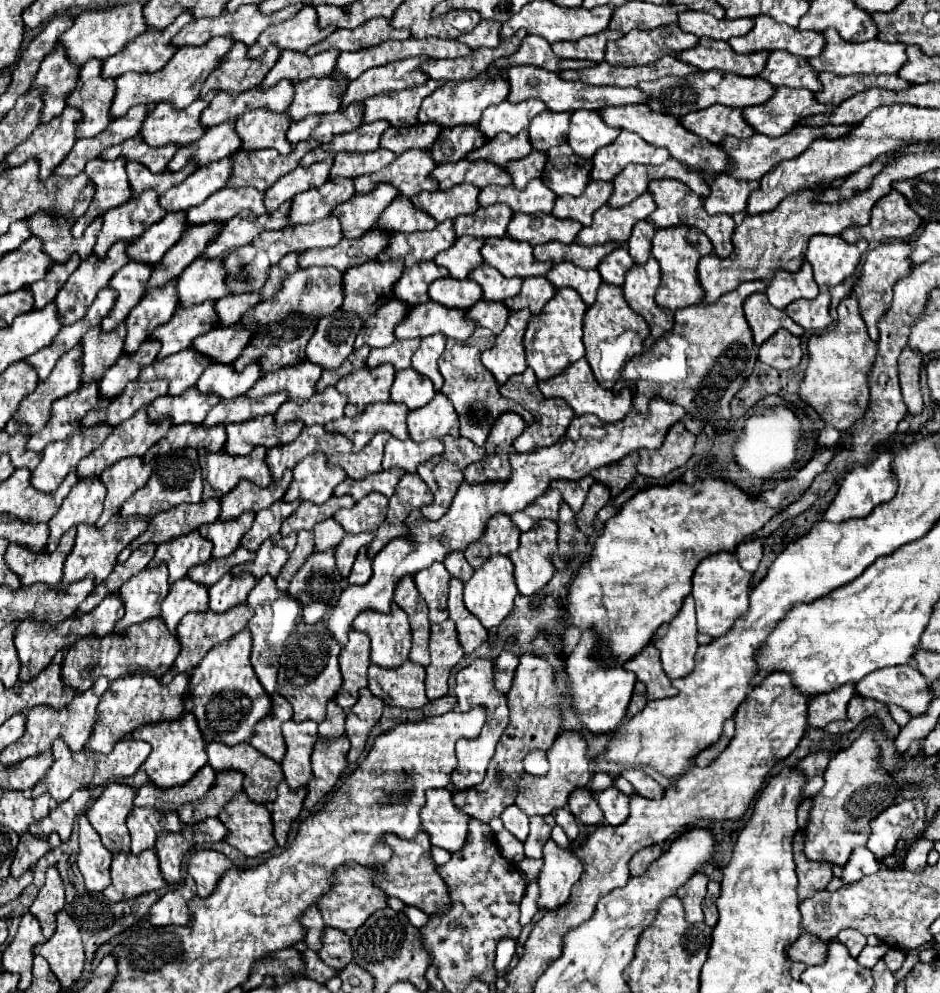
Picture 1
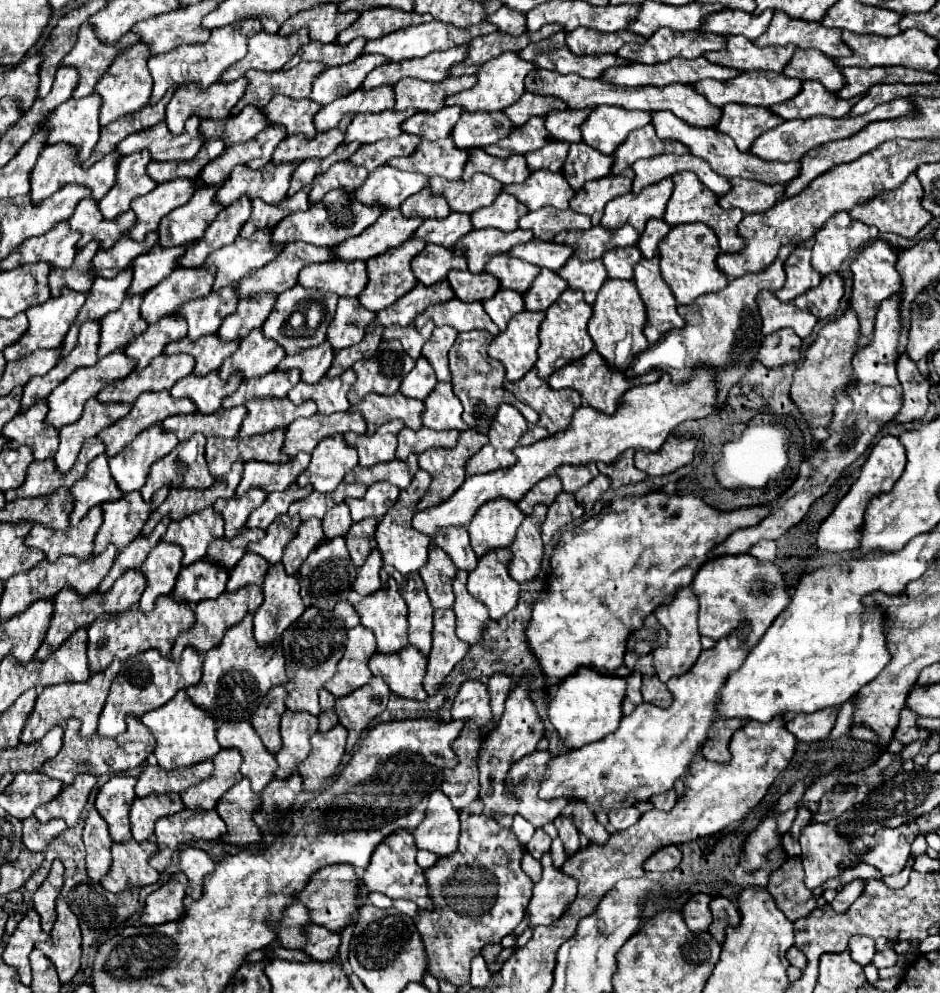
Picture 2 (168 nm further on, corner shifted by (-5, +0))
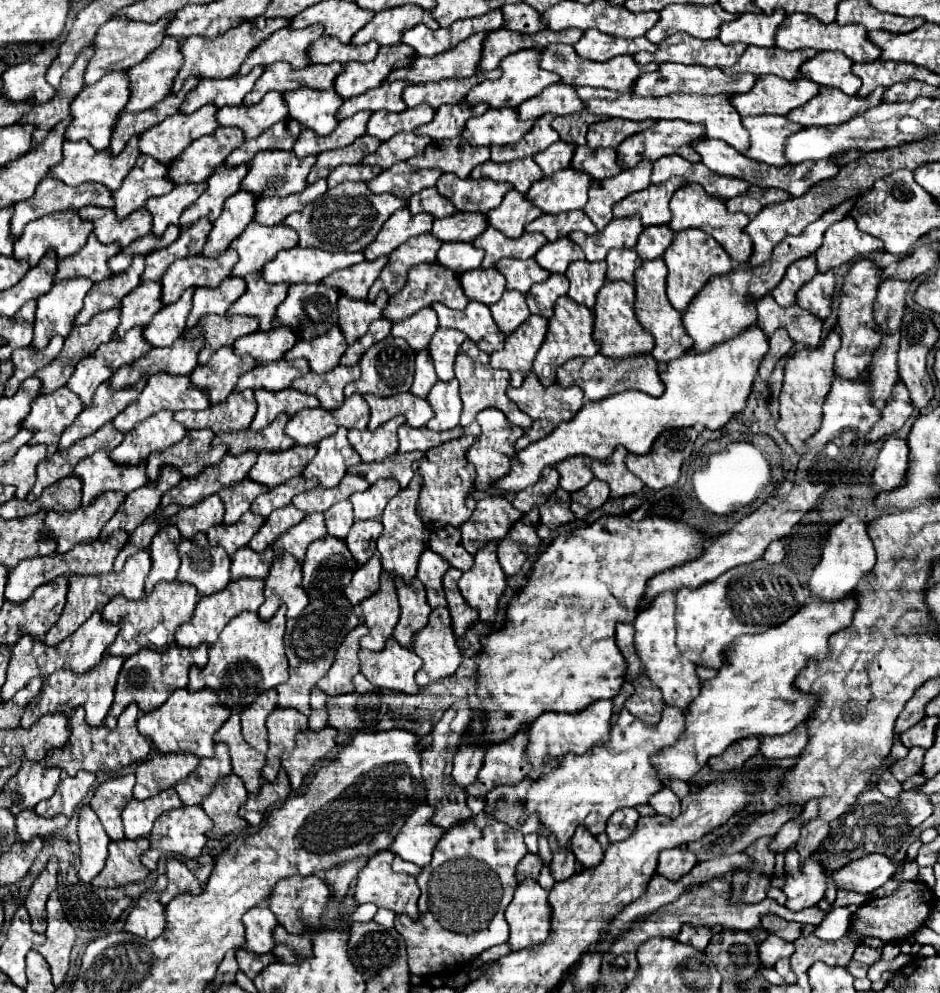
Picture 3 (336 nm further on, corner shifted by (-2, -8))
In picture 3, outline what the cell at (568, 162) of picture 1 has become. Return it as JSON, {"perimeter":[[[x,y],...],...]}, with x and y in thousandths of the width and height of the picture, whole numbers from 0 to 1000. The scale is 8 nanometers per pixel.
{"perimeter":[[[618,146],[610,158],[610,170],[627,174],[631,180],[648,180],[661,174],[656,150],[629,150]]]}

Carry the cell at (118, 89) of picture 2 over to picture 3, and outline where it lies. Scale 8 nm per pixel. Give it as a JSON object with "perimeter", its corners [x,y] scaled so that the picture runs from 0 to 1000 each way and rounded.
{"perimeter":[[[176,37],[173,45],[165,49],[156,59],[137,69],[139,98],[131,114],[152,112],[167,106],[182,94],[186,76],[195,65],[193,41],[188,37]]]}

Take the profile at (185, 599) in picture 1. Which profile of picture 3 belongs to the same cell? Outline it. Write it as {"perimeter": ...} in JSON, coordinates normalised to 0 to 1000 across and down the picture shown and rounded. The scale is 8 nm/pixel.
{"perimeter":[[[210,537],[205,543],[193,547],[205,547],[201,557],[193,557],[193,571],[188,585],[203,587],[214,599],[235,595],[246,585],[246,563],[237,551],[224,551],[218,537]]]}

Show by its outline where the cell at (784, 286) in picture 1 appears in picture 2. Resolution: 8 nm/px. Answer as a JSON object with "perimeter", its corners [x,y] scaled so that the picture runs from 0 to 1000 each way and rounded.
{"perimeter":[[[862,249],[845,251],[840,255],[840,259],[834,263],[836,287],[830,293],[826,293],[826,299],[832,305],[843,305],[849,297],[866,291],[866,287],[870,287],[874,283],[874,279],[866,273],[862,263],[864,263]]]}

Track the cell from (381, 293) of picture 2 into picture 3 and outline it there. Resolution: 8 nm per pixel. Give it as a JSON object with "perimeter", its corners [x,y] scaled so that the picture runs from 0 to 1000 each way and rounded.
{"perimeter":[[[459,235],[437,239],[437,243],[431,243],[429,247],[424,247],[424,251],[420,251],[414,257],[412,269],[395,287],[390,301],[399,301],[405,291],[410,291],[414,297],[422,295],[431,287],[435,271],[448,263],[463,263],[469,247],[471,243],[463,241]]]}

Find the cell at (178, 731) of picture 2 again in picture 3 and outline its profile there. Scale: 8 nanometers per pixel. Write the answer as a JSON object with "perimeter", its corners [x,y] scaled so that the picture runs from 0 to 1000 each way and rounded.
{"perimeter":[[[186,694],[182,702],[178,704],[178,710],[171,710],[169,714],[161,718],[150,718],[146,732],[152,740],[156,740],[169,756],[201,756],[210,762],[224,762],[227,760],[227,740],[229,736],[244,724],[246,716],[233,706],[231,698],[222,694],[212,694],[207,698],[201,698],[197,694]]]}

